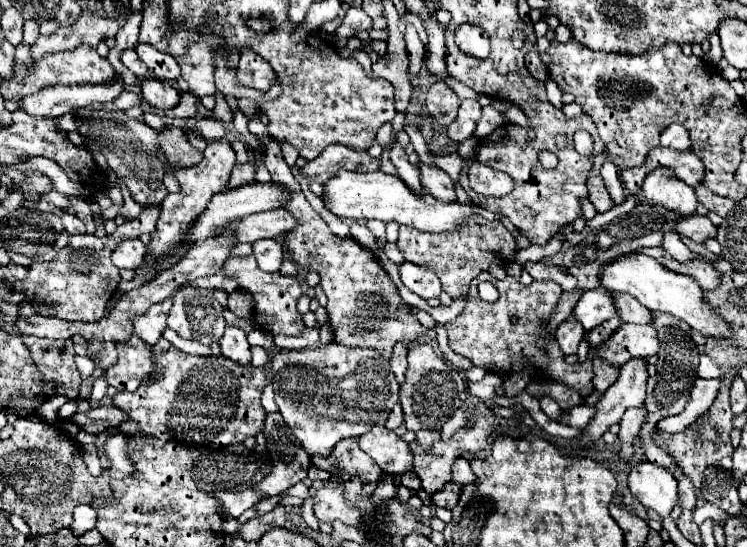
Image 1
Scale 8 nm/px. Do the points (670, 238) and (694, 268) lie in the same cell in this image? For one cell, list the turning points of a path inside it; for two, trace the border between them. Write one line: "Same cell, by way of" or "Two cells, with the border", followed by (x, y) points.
Two cells, with the border (662, 246), (669, 253), (669, 256), (674, 257), (674, 259), (676, 259), (676, 261), (679, 262), (686, 262), (692, 260), (693, 258), (699, 258)

